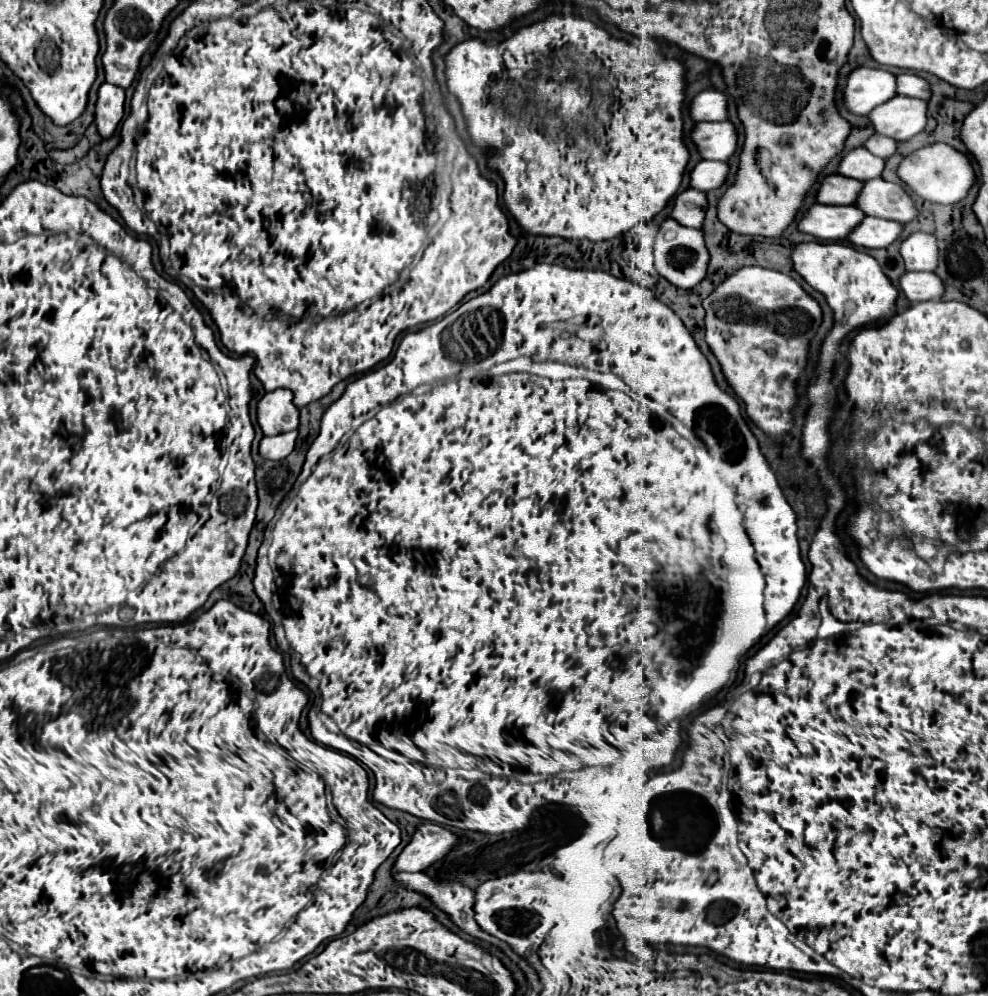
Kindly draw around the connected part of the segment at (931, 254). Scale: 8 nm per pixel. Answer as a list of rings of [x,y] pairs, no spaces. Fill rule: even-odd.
[[[913,232],[901,242],[899,254],[903,256],[907,270],[933,272],[937,266],[937,240],[933,234]]]

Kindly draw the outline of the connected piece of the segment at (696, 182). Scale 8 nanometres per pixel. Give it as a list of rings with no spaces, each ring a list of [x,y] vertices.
[[[701,160],[701,162],[697,162],[695,168],[691,170],[691,174],[689,174],[689,184],[691,184],[691,188],[695,188],[695,190],[709,192],[709,190],[719,188],[719,186],[725,182],[727,174],[729,174],[727,162],[707,162],[707,160]]]

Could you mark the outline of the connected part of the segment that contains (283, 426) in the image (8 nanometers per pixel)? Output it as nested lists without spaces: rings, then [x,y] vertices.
[[[273,390],[257,402],[257,424],[263,436],[275,436],[281,432],[297,430],[299,410],[293,406],[293,392]]]

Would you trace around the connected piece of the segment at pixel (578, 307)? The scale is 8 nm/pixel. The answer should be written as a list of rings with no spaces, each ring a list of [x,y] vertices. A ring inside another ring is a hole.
[[[539,264],[539,266],[535,266],[535,268],[531,268],[531,270],[523,270],[523,271],[521,271],[521,272],[517,272],[517,274],[509,274],[509,276],[503,276],[503,278],[499,278],[499,280],[497,280],[497,282],[495,282],[495,286],[493,286],[493,288],[491,288],[491,290],[487,290],[487,292],[485,292],[485,294],[481,294],[481,296],[475,296],[475,298],[471,298],[471,300],[469,300],[469,302],[465,302],[465,304],[461,304],[461,306],[459,306],[459,308],[457,308],[457,310],[453,310],[453,312],[451,312],[451,314],[447,314],[447,316],[445,316],[445,318],[443,318],[443,320],[439,320],[439,322],[435,322],[435,324],[431,324],[431,326],[429,326],[429,328],[425,328],[425,330],[421,330],[421,332],[411,332],[411,334],[407,334],[407,336],[405,336],[405,338],[403,338],[403,340],[401,340],[401,344],[399,344],[399,348],[397,348],[397,352],[395,352],[395,358],[393,358],[393,360],[391,360],[391,362],[389,362],[389,364],[387,364],[387,366],[383,366],[383,368],[379,368],[379,370],[377,370],[377,372],[373,372],[373,374],[363,374],[363,376],[359,376],[359,378],[357,378],[357,380],[353,380],[353,382],[351,382],[351,384],[349,384],[349,386],[347,386],[347,390],[345,390],[345,392],[343,392],[343,396],[341,396],[341,398],[339,398],[339,400],[337,400],[337,402],[333,402],[333,404],[331,404],[331,406],[329,406],[329,408],[327,408],[327,410],[325,410],[325,414],[323,414],[323,418],[321,418],[321,430],[319,430],[319,434],[318,434],[318,436],[317,436],[317,438],[316,438],[316,439],[315,439],[315,440],[314,440],[314,441],[313,441],[313,442],[312,442],[312,443],[311,443],[311,444],[310,444],[310,446],[309,446],[309,449],[308,449],[308,452],[307,452],[307,454],[306,454],[306,458],[305,458],[305,462],[304,462],[304,465],[303,465],[303,467],[302,467],[302,471],[301,471],[301,473],[300,473],[300,475],[299,475],[299,476],[298,476],[298,478],[297,478],[297,480],[296,480],[296,482],[295,482],[295,484],[294,484],[294,487],[295,487],[295,488],[298,488],[298,487],[299,487],[299,486],[301,486],[301,485],[302,485],[302,484],[303,484],[303,483],[304,483],[304,482],[305,482],[305,484],[303,484],[303,486],[301,486],[301,488],[299,488],[299,492],[297,492],[297,496],[295,496],[295,498],[293,498],[293,500],[291,500],[291,504],[289,504],[289,506],[287,506],[287,508],[285,508],[285,510],[283,510],[283,514],[281,514],[281,518],[279,518],[279,520],[277,520],[277,524],[275,524],[275,528],[273,528],[273,542],[271,542],[271,546],[269,546],[269,545],[270,545],[270,541],[268,541],[268,540],[267,540],[267,541],[266,541],[266,540],[264,540],[264,541],[263,541],[263,543],[262,543],[262,545],[261,545],[261,547],[260,547],[260,548],[259,548],[259,556],[257,556],[257,559],[256,559],[256,568],[255,568],[255,578],[253,578],[253,586],[255,586],[255,594],[257,594],[257,596],[259,596],[259,598],[261,598],[261,602],[262,602],[262,603],[263,603],[263,606],[265,606],[265,608],[266,608],[266,609],[267,609],[267,610],[270,610],[270,609],[271,609],[271,608],[273,608],[273,595],[274,595],[274,592],[275,592],[275,591],[276,591],[276,584],[277,584],[277,592],[279,592],[279,594],[281,594],[281,614],[283,614],[283,624],[285,624],[285,634],[287,634],[287,642],[289,642],[289,644],[291,644],[291,648],[293,648],[293,650],[295,650],[295,652],[297,652],[297,654],[301,654],[301,662],[299,662],[299,660],[297,660],[297,654],[295,654],[295,652],[291,652],[291,674],[293,674],[293,678],[297,678],[297,680],[299,680],[299,682],[303,682],[303,684],[309,684],[309,686],[311,686],[311,688],[313,688],[313,686],[319,686],[319,691],[318,691],[318,696],[317,696],[317,697],[321,697],[321,699],[322,699],[322,701],[323,701],[323,702],[321,702],[321,707],[320,707],[320,708],[321,708],[321,712],[325,712],[325,714],[327,714],[327,716],[329,716],[329,718],[333,718],[333,720],[335,720],[335,724],[337,724],[337,726],[339,726],[339,730],[340,730],[340,732],[339,732],[339,733],[341,733],[341,734],[343,734],[343,735],[345,735],[345,736],[347,736],[347,738],[349,738],[349,740],[345,740],[345,736],[337,736],[337,734],[333,734],[333,732],[329,732],[329,730],[327,730],[327,728],[325,728],[325,726],[323,726],[323,725],[324,725],[324,723],[323,723],[323,722],[322,722],[322,721],[321,721],[321,720],[318,720],[318,717],[317,717],[317,716],[315,716],[315,712],[314,712],[314,711],[313,711],[313,710],[312,710],[312,712],[311,712],[311,714],[309,714],[309,730],[311,730],[311,736],[313,736],[313,740],[315,740],[315,742],[319,742],[319,744],[323,744],[323,746],[325,746],[325,744],[353,744],[353,742],[357,742],[357,744],[365,744],[365,746],[373,746],[373,744],[381,744],[381,746],[385,746],[385,748],[389,748],[389,750],[401,750],[401,752],[399,752],[399,754],[401,754],[401,756],[405,756],[405,758],[409,758],[409,760],[413,760],[413,762],[405,762],[405,764],[395,764],[395,762],[389,762],[389,760],[385,760],[385,758],[381,758],[381,756],[373,756],[373,760],[369,760],[369,770],[371,770],[371,772],[373,772],[373,776],[375,776],[375,790],[373,790],[373,798],[375,798],[375,800],[377,800],[377,802],[381,802],[381,804],[385,804],[385,806],[389,806],[389,808],[395,808],[395,810],[401,810],[401,812],[409,812],[409,814],[413,814],[413,816],[417,816],[417,818],[421,818],[421,820],[429,820],[429,816],[435,816],[435,818],[433,818],[433,820],[435,820],[435,822],[437,822],[437,824],[441,824],[441,826],[451,826],[451,828],[459,828],[459,830],[463,830],[463,832],[483,832],[483,834],[505,834],[505,832],[515,832],[515,830],[523,830],[523,828],[525,828],[525,826],[527,826],[527,824],[529,824],[529,818],[531,818],[531,814],[533,814],[533,810],[537,810],[537,808],[541,808],[541,806],[545,806],[545,804],[557,804],[557,803],[558,803],[558,804],[563,804],[563,805],[567,805],[567,806],[569,806],[569,807],[571,807],[571,808],[574,808],[574,807],[573,807],[573,806],[571,806],[571,805],[572,805],[572,804],[568,804],[568,801],[569,801],[569,802],[570,802],[570,801],[571,801],[571,802],[572,802],[572,801],[573,801],[573,797],[575,797],[575,798],[578,798],[578,799],[583,799],[583,798],[585,798],[585,792],[586,792],[586,793],[587,793],[587,792],[589,792],[589,788],[588,788],[588,787],[589,787],[589,786],[593,786],[593,790],[597,790],[597,786],[600,786],[600,785],[603,785],[603,784],[602,784],[602,778],[611,778],[611,774],[613,774],[613,772],[614,772],[614,771],[615,771],[615,766],[613,766],[613,765],[614,765],[614,764],[615,764],[615,763],[616,763],[616,761],[617,761],[617,758],[618,758],[618,757],[619,757],[619,756],[620,756],[620,754],[621,754],[621,752],[625,752],[625,754],[627,754],[627,752],[629,752],[629,754],[627,754],[627,756],[629,756],[629,760],[631,760],[631,762],[637,762],[637,764],[639,764],[639,768],[641,768],[641,762],[645,762],[645,770],[653,770],[653,768],[665,768],[665,766],[669,766],[669,764],[671,764],[671,760],[673,760],[673,756],[675,756],[675,752],[677,752],[677,748],[679,748],[679,744],[681,744],[681,736],[679,736],[679,720],[681,720],[681,718],[683,718],[683,716],[687,716],[687,714],[691,714],[691,712],[695,712],[695,710],[699,710],[699,708],[701,708],[701,706],[703,706],[703,704],[705,704],[705,702],[707,702],[707,700],[711,700],[711,698],[713,698],[713,696],[715,696],[715,694],[717,694],[717,692],[719,692],[719,690],[721,690],[721,688],[725,688],[725,686],[731,686],[731,684],[733,684],[733,682],[735,682],[735,676],[737,676],[737,674],[729,674],[729,672],[727,672],[727,670],[717,670],[717,672],[713,672],[713,670],[701,670],[701,660],[703,660],[703,656],[705,656],[705,652],[707,652],[707,650],[709,650],[709,646],[711,646],[711,642],[713,642],[713,632],[715,632],[715,624],[717,624],[717,608],[713,608],[713,606],[711,606],[711,604],[721,604],[721,588],[719,588],[719,580],[723,580],[723,576],[721,576],[721,556],[723,556],[723,546],[721,546],[721,532],[719,532],[719,528],[717,528],[717,512],[715,512],[715,510],[713,510],[713,496],[711,496],[711,494],[713,494],[713,488],[715,488],[715,480],[717,480],[717,482],[723,482],[723,484],[727,484],[727,486],[729,486],[729,488],[735,488],[735,494],[737,494],[737,496],[735,496],[735,502],[737,502],[737,506],[739,506],[739,510],[741,510],[741,512],[743,512],[743,516],[745,516],[745,524],[743,524],[743,526],[745,526],[745,530],[747,530],[747,534],[749,534],[749,540],[751,540],[751,544],[753,544],[753,546],[755,546],[755,558],[757,558],[757,562],[759,562],[759,566],[761,566],[761,572],[763,572],[763,576],[765,576],[765,582],[767,582],[767,586],[765,586],[765,616],[767,616],[767,630],[771,630],[771,628],[773,628],[773,626],[777,626],[777,624],[779,624],[779,622],[781,622],[781,620],[783,620],[783,618],[785,618],[785,616],[787,616],[787,614],[789,614],[789,612],[791,612],[791,610],[793,610],[793,606],[795,606],[795,604],[797,604],[797,600],[799,600],[799,594],[801,594],[801,588],[803,588],[803,586],[805,586],[805,566],[803,566],[803,562],[801,562],[801,556],[799,556],[799,540],[797,540],[797,518],[795,518],[795,512],[793,512],[793,510],[791,510],[791,506],[789,506],[789,504],[787,504],[787,500],[785,500],[785,496],[783,496],[783,492],[781,492],[781,488],[779,488],[779,484],[777,484],[777,478],[775,478],[775,474],[773,474],[773,472],[771,472],[771,468],[769,468],[769,463],[768,463],[768,461],[767,461],[767,460],[766,460],[766,458],[765,458],[765,456],[764,456],[764,455],[763,455],[763,454],[761,454],[761,450],[759,450],[759,444],[757,444],[757,438],[755,438],[755,436],[753,436],[753,432],[751,432],[751,430],[749,430],[749,426],[747,426],[747,424],[745,424],[745,420],[743,420],[743,416],[741,416],[741,412],[739,412],[739,404],[737,404],[737,400],[735,400],[735,398],[733,398],[733,395],[731,395],[731,394],[729,394],[729,393],[727,393],[727,392],[725,392],[725,390],[721,390],[721,388],[719,388],[719,386],[718,386],[718,385],[717,385],[717,382],[715,382],[715,378],[713,378],[713,372],[711,372],[711,366],[709,366],[709,360],[707,360],[707,358],[705,358],[705,356],[703,356],[703,352],[701,352],[701,350],[699,350],[699,348],[697,348],[697,344],[695,344],[695,340],[693,340],[693,338],[691,338],[691,334],[689,334],[689,330],[687,330],[687,328],[685,328],[685,326],[683,326],[683,322],[681,322],[681,320],[679,320],[679,316],[677,316],[677,314],[675,314],[675,312],[673,312],[673,310],[671,310],[671,308],[667,308],[667,306],[665,306],[665,304],[663,304],[663,302],[661,302],[661,300],[657,300],[657,298],[655,298],[655,294],[653,294],[653,292],[651,292],[651,290],[649,290],[649,288],[641,288],[641,286],[637,286],[637,284],[633,284],[633,282],[627,282],[627,280],[619,280],[619,278],[615,278],[615,276],[611,276],[611,274],[607,274],[607,272],[597,272],[597,270],[567,270],[567,268],[563,268],[563,266],[557,266],[557,264]],[[573,316],[581,316],[581,318],[585,318],[585,320],[587,320],[587,322],[586,322],[586,323],[585,323],[585,324],[583,324],[583,325],[582,325],[582,326],[580,326],[580,327],[579,327],[579,329],[583,329],[583,340],[585,340],[585,341],[590,341],[590,342],[597,342],[597,341],[600,341],[600,340],[602,340],[602,339],[603,339],[603,340],[605,340],[605,341],[606,341],[606,343],[607,343],[607,345],[608,345],[608,347],[609,347],[609,348],[610,348],[610,349],[612,349],[612,348],[613,348],[613,349],[614,349],[614,348],[617,348],[617,350],[611,350],[611,372],[617,372],[617,374],[615,374],[615,376],[613,376],[613,374],[603,374],[603,372],[595,372],[595,370],[589,370],[589,368],[583,368],[583,366],[571,366],[571,364],[561,364],[561,362],[555,362],[555,360],[545,360],[545,336],[551,336],[551,334],[559,334],[559,332],[557,332],[557,330],[549,330],[549,328],[547,328],[547,326],[551,326],[551,324],[555,324],[555,322],[565,322],[565,320],[569,320],[569,318],[573,318]],[[519,356],[531,356],[531,360],[533,360],[533,362],[539,362],[539,364],[533,364],[533,362],[529,362],[529,360],[523,360],[523,366],[521,366],[521,368],[523,368],[523,370],[519,370],[519,372],[515,372],[515,373],[508,373],[508,374],[501,374],[501,375],[497,375],[497,376],[491,376],[491,375],[490,375],[490,369],[491,369],[491,366],[495,366],[495,364],[499,364],[499,362],[507,362],[507,360],[511,360],[511,358],[519,358]],[[629,388],[631,388],[631,390],[635,390],[635,392],[641,392],[641,394],[645,394],[645,396],[649,396],[649,398],[653,398],[653,400],[657,400],[657,402],[659,402],[659,404],[663,404],[663,406],[665,406],[665,408],[667,408],[667,410],[669,410],[669,412],[671,412],[671,414],[673,414],[673,415],[659,415],[659,417],[658,417],[658,416],[655,416],[655,414],[653,414],[653,412],[651,412],[651,410],[649,410],[649,408],[641,408],[641,406],[637,406],[637,402],[635,402],[635,400],[631,400],[631,398],[629,398],[629,396],[627,396],[627,394],[631,394],[631,390],[629,390]],[[377,406],[381,406],[381,408],[379,408],[379,412],[377,412],[377,414],[375,414],[375,416],[373,416],[373,418],[371,418],[371,420],[367,420],[367,422],[365,422],[365,424],[363,424],[363,426],[359,426],[359,430],[355,430],[355,432],[353,432],[353,434],[349,434],[349,438],[347,438],[347,444],[345,444],[345,446],[341,446],[341,448],[337,448],[337,450],[335,450],[335,452],[333,452],[333,448],[335,448],[335,446],[337,446],[337,444],[339,444],[339,440],[341,440],[341,438],[343,438],[343,436],[345,436],[345,434],[347,434],[347,432],[351,432],[351,422],[353,422],[353,418],[357,418],[357,416],[361,416],[361,414],[367,414],[367,412],[369,412],[369,410],[375,410],[375,408],[377,408]],[[692,432],[693,432],[693,434],[695,434],[695,436],[697,436],[697,438],[701,438],[701,440],[703,440],[703,442],[705,442],[705,446],[707,446],[707,448],[709,448],[709,452],[711,452],[711,454],[713,454],[713,456],[717,456],[717,458],[721,458],[721,460],[722,460],[722,461],[721,461],[721,462],[720,462],[720,461],[716,461],[716,464],[712,464],[712,466],[711,466],[711,464],[699,464],[699,462],[697,462],[697,456],[695,456],[695,448],[692,448],[692,442],[689,442],[689,440],[687,440],[687,439],[688,439],[688,435],[689,435],[689,437],[691,437],[691,438],[690,438],[690,439],[691,439],[691,441],[692,441],[692,439],[694,439],[694,437],[693,437],[693,438],[692,438]],[[331,452],[333,452],[333,456],[329,456],[329,458],[327,458],[327,460],[319,460],[319,458],[321,458],[321,456],[325,456],[325,454],[331,454]],[[661,616],[671,616],[671,622],[673,622],[673,626],[671,626],[671,628],[669,628],[669,632],[665,632],[665,630],[659,630],[659,628],[657,628],[657,622],[659,622],[659,624],[663,624],[663,618],[661,618]],[[579,738],[587,738],[587,740],[600,740],[600,744],[595,744],[595,742],[593,742],[593,746],[591,746],[591,744],[589,744],[589,746],[587,746],[587,748],[593,748],[593,749],[594,749],[594,748],[595,748],[595,747],[596,747],[596,748],[597,748],[597,747],[600,747],[600,751],[580,751],[580,756],[574,756],[574,755],[573,755],[573,757],[574,757],[574,758],[567,758],[567,757],[568,757],[568,756],[567,756],[567,754],[566,754],[566,755],[565,755],[565,756],[563,756],[563,755],[564,755],[564,754],[562,754],[562,753],[560,753],[560,754],[558,754],[558,755],[561,755],[561,756],[555,756],[555,757],[545,757],[545,756],[543,756],[543,757],[540,757],[540,756],[539,756],[539,754],[535,754],[535,753],[534,753],[534,752],[533,752],[533,753],[532,753],[532,752],[531,752],[531,753],[530,753],[530,752],[529,752],[529,754],[524,754],[524,755],[521,755],[521,756],[520,756],[520,755],[517,755],[517,758],[513,758],[513,761],[512,761],[512,757],[511,757],[511,763],[509,763],[509,764],[510,764],[510,765],[511,765],[511,766],[512,766],[512,767],[513,767],[513,769],[515,769],[515,770],[516,770],[516,769],[517,769],[517,771],[527,771],[527,772],[528,772],[528,771],[529,771],[529,772],[530,772],[530,771],[531,771],[531,772],[532,772],[532,773],[535,773],[535,774],[541,774],[541,782],[531,782],[531,784],[523,784],[523,782],[519,782],[519,780],[513,780],[513,778],[501,778],[501,776],[489,776],[489,774],[477,774],[477,772],[463,772],[463,770],[445,770],[445,768],[461,768],[461,766],[463,766],[463,764],[461,764],[461,754],[471,754],[471,756],[477,756],[477,758],[487,758],[487,756],[489,756],[489,752],[493,752],[493,754],[495,754],[495,756],[497,756],[497,754],[499,754],[499,746],[503,746],[503,748],[505,748],[505,746],[519,746],[519,745],[521,745],[521,746],[539,746],[539,744],[547,744],[547,750],[549,750],[549,752],[563,752],[563,750],[561,750],[561,748],[563,748],[563,746],[559,746],[559,744],[561,744],[561,742],[567,742],[567,740],[569,740],[569,742],[573,742],[573,744],[575,744],[575,748],[577,748],[577,746],[579,746]],[[501,806],[505,806],[505,808],[509,808],[509,828],[501,828]]]

